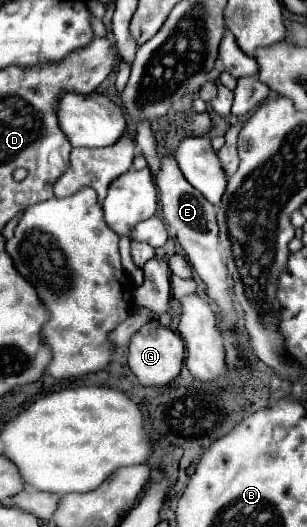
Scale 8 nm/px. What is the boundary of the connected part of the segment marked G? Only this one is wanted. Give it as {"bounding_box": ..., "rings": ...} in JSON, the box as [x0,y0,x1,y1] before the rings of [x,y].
{"bounding_box":[127,320,185,386],"rings":[[[149,320],[131,336],[129,354],[127,354],[129,368],[143,386],[165,386],[165,384],[169,384],[181,372],[183,356],[185,356],[185,344],[183,344],[181,336],[177,336],[171,328],[161,326],[159,320]]]}

